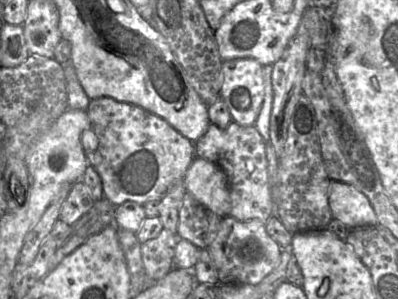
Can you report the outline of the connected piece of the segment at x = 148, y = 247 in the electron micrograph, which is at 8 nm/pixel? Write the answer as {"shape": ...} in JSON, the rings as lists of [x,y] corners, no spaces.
{"shape":[[[163,228],[157,237],[141,243],[142,261],[150,282],[159,280],[174,267],[178,239],[176,233]]]}

